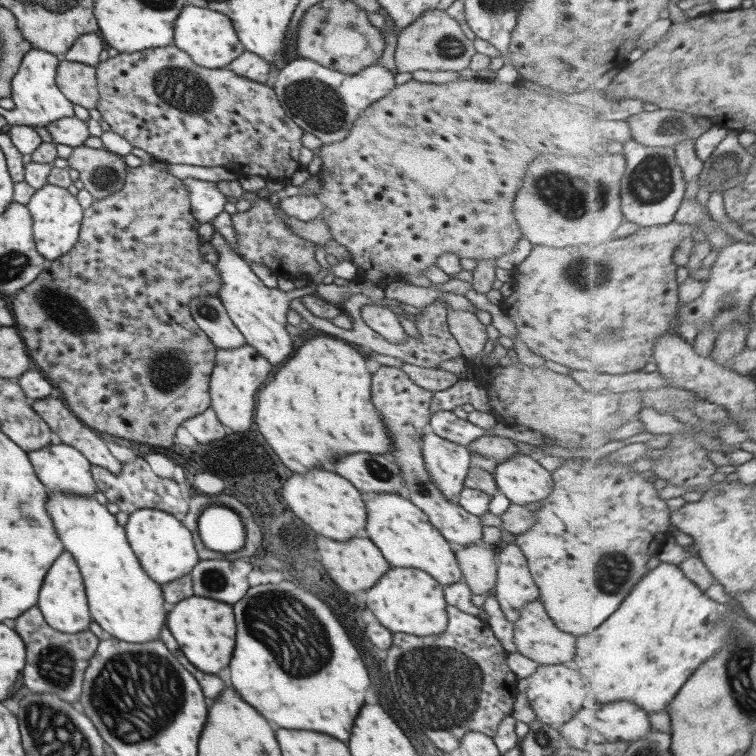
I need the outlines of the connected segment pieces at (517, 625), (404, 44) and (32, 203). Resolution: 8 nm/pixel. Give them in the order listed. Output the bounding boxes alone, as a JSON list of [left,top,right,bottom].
[[512,600,574,665],[393,10,475,72],[25,183,82,262]]

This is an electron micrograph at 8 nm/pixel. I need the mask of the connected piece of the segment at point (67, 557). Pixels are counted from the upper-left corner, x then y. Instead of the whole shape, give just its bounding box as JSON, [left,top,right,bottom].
[37,550,91,634]

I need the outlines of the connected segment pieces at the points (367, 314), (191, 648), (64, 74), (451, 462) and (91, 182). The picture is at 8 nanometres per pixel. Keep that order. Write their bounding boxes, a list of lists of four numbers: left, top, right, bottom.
[[359,304,407,343],[165,596,235,674],[55,60,98,109],[419,430,471,501],[66,147,127,200]]

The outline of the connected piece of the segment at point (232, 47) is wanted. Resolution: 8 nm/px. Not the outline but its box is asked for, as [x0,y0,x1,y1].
[172,4,244,68]

